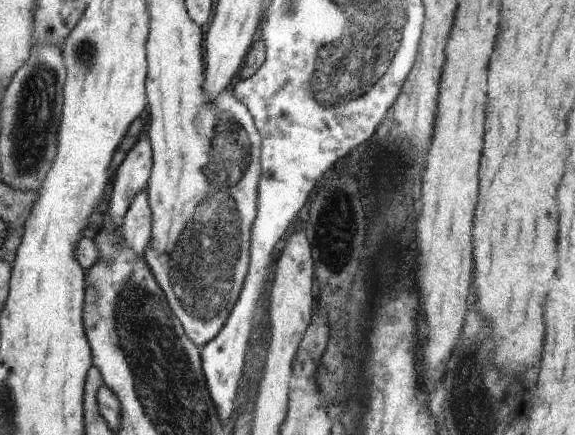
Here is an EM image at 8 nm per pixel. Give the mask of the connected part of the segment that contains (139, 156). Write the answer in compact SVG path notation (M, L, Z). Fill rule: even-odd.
M145 133L136 145L127 151L124 161L120 163L115 179L111 181L111 195L106 217L112 219L116 227L121 227L124 215L128 211L130 199L148 187L152 171L152 148Z

